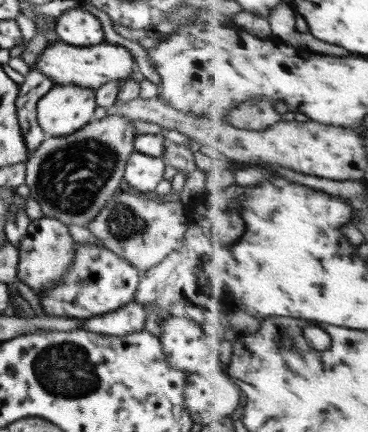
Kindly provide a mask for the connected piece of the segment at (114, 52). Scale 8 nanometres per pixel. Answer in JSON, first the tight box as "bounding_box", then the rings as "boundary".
{"bounding_box":[33,41,134,89],"boundary":[[[63,41],[49,44],[39,55],[33,69],[52,78],[55,85],[75,85],[88,89],[101,88],[111,80],[121,81],[134,71],[134,57],[126,47],[103,42],[95,46],[71,46]]]}

